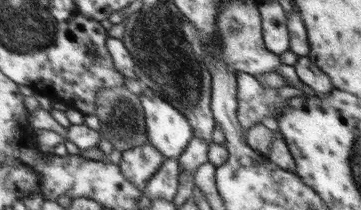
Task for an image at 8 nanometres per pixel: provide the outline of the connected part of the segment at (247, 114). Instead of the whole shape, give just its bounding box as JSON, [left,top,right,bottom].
[237,73,286,134]

